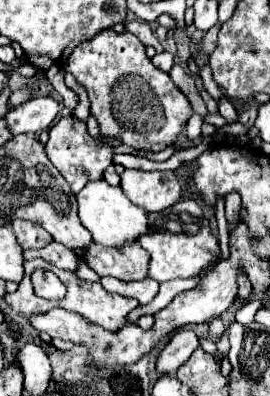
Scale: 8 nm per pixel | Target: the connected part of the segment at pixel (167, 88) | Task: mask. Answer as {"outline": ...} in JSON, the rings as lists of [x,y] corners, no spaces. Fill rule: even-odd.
{"outline":[[[107,29],[95,35],[75,47],[63,69],[85,87],[101,135],[115,137],[133,149],[163,151],[177,141],[191,117],[191,107],[185,95],[167,73],[151,63],[145,55],[145,45],[131,33],[115,33]]]}

